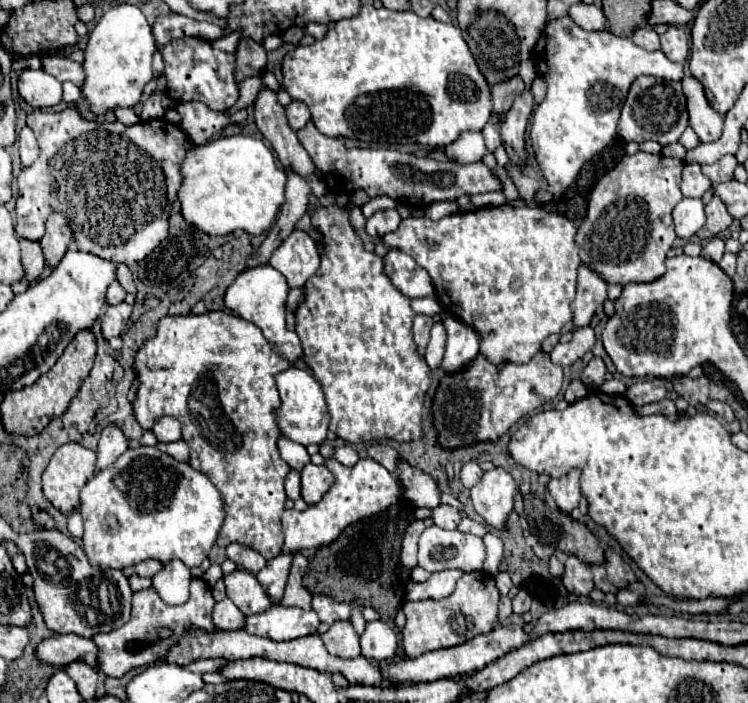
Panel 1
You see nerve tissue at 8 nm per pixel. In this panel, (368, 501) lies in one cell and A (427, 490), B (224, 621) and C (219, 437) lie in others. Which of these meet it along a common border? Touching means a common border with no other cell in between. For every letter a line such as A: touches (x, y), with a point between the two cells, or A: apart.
A: touches (401, 489)
B: apart
C: touches (283, 529)

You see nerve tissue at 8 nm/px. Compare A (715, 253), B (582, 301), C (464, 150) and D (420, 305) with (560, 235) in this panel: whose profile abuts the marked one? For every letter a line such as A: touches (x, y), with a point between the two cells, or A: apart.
A: apart
B: touches (575, 293)
C: apart
D: touches (439, 303)

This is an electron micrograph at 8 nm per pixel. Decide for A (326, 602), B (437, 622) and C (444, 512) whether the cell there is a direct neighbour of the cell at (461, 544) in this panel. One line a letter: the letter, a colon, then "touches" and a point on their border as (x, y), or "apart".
A: apart
B: touches (473, 571)
C: touches (444, 527)

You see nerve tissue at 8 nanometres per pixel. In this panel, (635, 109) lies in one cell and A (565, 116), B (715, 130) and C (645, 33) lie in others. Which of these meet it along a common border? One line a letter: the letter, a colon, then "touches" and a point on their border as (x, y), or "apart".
A: touches (631, 86)
B: touches (686, 102)
C: apart

